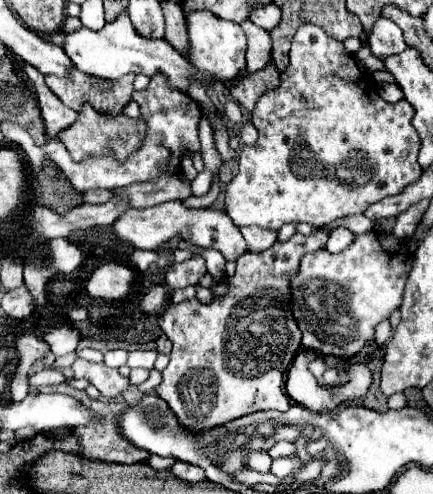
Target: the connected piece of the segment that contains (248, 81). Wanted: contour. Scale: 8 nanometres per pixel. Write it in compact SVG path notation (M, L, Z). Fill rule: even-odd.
M270 64L260 72L242 74L230 88L230 94L238 100L238 104L246 112L252 112L252 108L256 106L256 100L264 92L268 92L268 88L276 88L276 84L280 84L280 72L274 68L274 64Z

